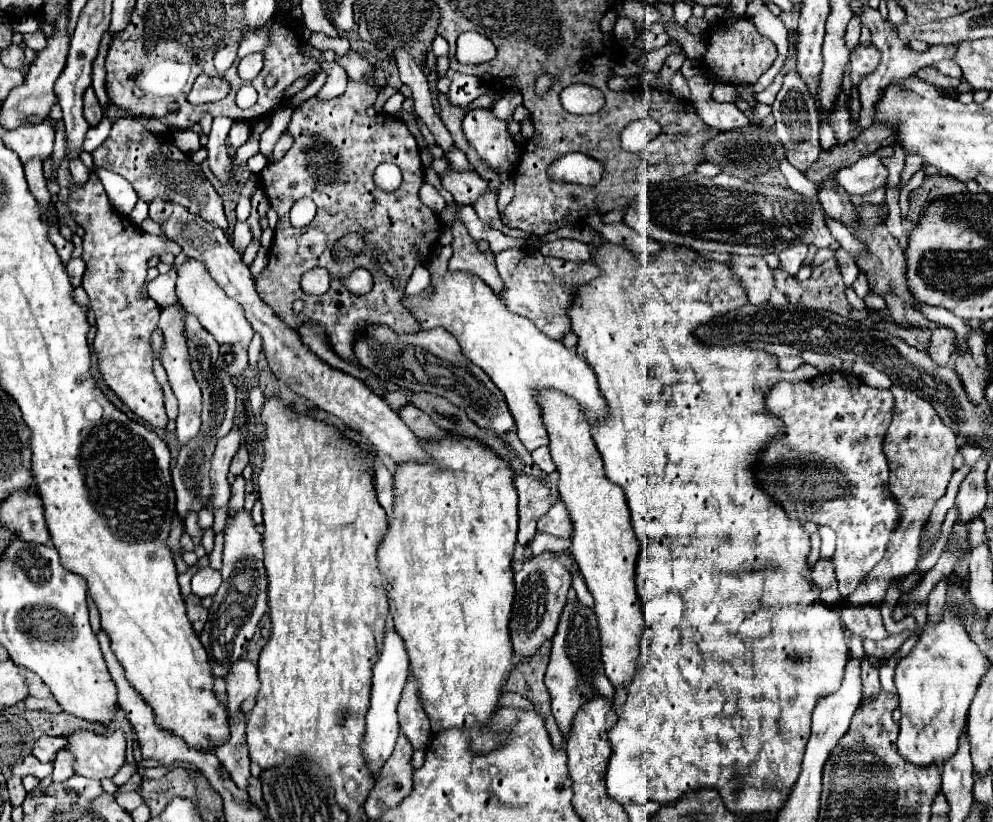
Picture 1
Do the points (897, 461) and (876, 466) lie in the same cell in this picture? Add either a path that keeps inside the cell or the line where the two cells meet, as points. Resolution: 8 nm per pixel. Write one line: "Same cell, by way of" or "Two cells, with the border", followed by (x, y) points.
Two cells, with the border (899, 517), (899, 505), (893, 500), (893, 495), (888, 487), (889, 467), (883, 452), (884, 437), (891, 425), (892, 409), (895, 407)

